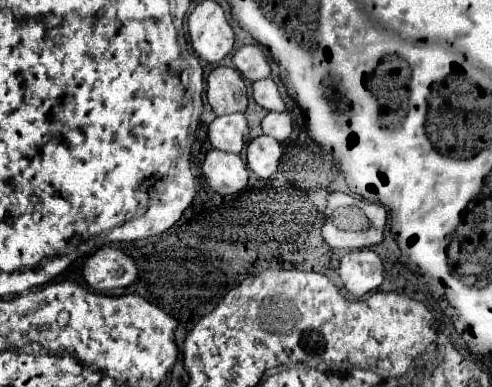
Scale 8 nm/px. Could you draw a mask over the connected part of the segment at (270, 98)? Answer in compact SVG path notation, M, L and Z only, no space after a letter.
M264 78L264 80L256 80L252 84L252 98L258 106L266 108L266 110L274 110L274 112L284 112L286 110L286 104L280 96L280 90L278 90L278 84L270 78Z

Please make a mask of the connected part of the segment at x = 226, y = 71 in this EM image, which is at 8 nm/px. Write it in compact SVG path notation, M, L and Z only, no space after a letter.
M218 66L208 74L208 102L216 116L244 112L248 98L246 98L246 84L234 68Z

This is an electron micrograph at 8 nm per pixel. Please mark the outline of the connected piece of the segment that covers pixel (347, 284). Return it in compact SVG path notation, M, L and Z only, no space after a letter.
M362 248L352 250L340 260L338 274L344 282L344 288L354 296L360 298L368 292L378 290L384 282L384 266L376 252Z

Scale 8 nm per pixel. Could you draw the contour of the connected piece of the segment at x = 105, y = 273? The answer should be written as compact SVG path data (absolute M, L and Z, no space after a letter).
M100 248L82 266L84 282L96 292L124 288L138 278L136 262L118 248Z

